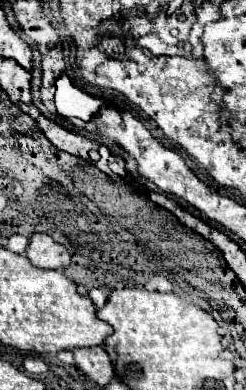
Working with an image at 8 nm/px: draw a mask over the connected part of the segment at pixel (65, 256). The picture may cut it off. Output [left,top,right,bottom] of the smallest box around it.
[26,233,70,269]

